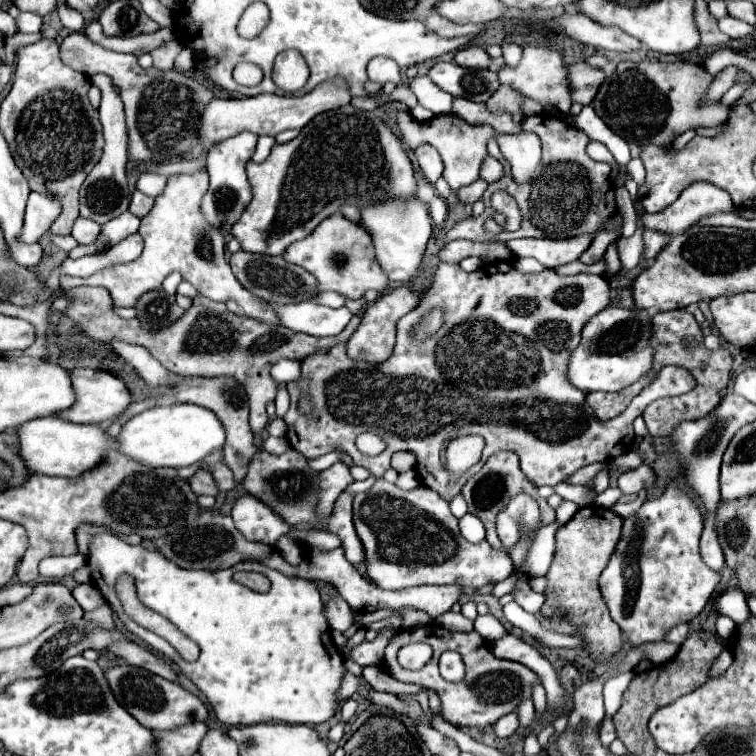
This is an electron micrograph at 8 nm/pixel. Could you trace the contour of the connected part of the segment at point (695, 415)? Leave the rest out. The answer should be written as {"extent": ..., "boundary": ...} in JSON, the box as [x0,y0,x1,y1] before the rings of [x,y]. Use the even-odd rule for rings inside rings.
{"extent":[643,309,733,437],"boundary":[[[675,309],[675,311],[665,311],[665,313],[657,313],[653,317],[653,339],[651,345],[657,349],[655,353],[655,363],[653,367],[665,367],[665,365],[679,365],[689,369],[689,373],[697,379],[697,387],[685,395],[679,397],[667,397],[667,399],[659,399],[655,403],[651,403],[645,413],[643,419],[647,423],[649,435],[651,437],[667,437],[669,431],[673,431],[681,421],[693,421],[693,419],[701,419],[707,413],[711,413],[717,403],[721,401],[719,391],[727,389],[729,385],[729,377],[731,377],[731,365],[733,365],[733,357],[725,347],[719,347],[717,351],[711,351],[703,345],[703,331],[701,325],[695,321],[695,317],[687,311]]]}

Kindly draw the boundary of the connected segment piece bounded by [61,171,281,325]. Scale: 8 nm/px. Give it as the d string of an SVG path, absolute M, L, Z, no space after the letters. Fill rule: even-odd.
M199 171L195 175L169 177L165 191L155 199L155 205L149 211L149 215L145 215L141 219L139 233L145 241L143 255L133 263L107 267L87 279L61 275L61 287L81 287L81 285L105 287L111 293L115 307L133 307L145 291L159 289L163 279L171 271L179 271L185 281L193 283L193 287L201 295L209 297L211 301L223 301L223 303L235 301L237 305L243 307L247 317L264 323L280 325L281 322L273 312L271 305L267 301L251 295L231 273L231 267L225 261L225 239L217 229L207 225L207 221L199 209L201 199L207 193L207 187L209 187L207 171Z

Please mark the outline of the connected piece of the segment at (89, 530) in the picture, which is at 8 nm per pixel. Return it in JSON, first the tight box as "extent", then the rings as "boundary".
{"extent":[77,525,107,555],"boundary":[[[83,525],[79,531],[77,531],[77,545],[79,545],[79,551],[83,555],[89,553],[89,535],[97,535],[97,533],[103,533],[107,531],[105,527],[95,527],[95,525]]]}

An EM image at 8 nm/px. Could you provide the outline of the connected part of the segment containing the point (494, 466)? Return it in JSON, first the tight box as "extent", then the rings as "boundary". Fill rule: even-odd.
{"extent":[461,451,555,549],"boundary":[[[499,451],[499,453],[491,455],[491,457],[487,459],[487,463],[481,467],[481,471],[479,471],[477,475],[473,475],[473,477],[465,483],[465,487],[463,487],[461,493],[463,493],[463,497],[465,497],[467,505],[469,505],[469,513],[477,515],[477,517],[483,521],[485,531],[487,531],[487,537],[485,537],[485,539],[487,539],[489,543],[493,543],[493,547],[497,547],[497,549],[501,547],[501,541],[499,541],[497,531],[495,531],[495,517],[497,517],[499,511],[503,511],[503,507],[509,503],[509,499],[511,499],[515,493],[527,493],[527,495],[531,495],[531,497],[539,503],[541,523],[543,523],[543,525],[547,525],[547,523],[551,523],[551,521],[555,519],[555,509],[551,509],[545,499],[537,497],[537,487],[535,487],[531,481],[527,481],[525,475],[521,475],[517,455],[515,455],[515,453],[509,453],[509,451]]]}

